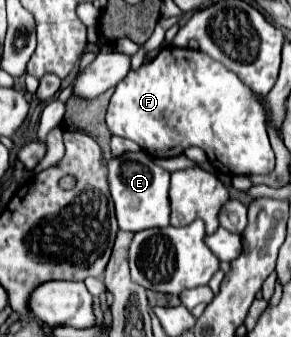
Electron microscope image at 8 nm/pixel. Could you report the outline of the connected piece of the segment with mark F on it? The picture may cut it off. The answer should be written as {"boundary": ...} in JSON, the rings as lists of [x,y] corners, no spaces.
{"boundary":[[[164,47],[150,63],[130,71],[110,99],[106,125],[112,135],[138,143],[150,157],[176,157],[194,145],[200,147],[210,165],[224,175],[266,175],[274,169],[274,151],[266,133],[262,101],[238,79],[236,73],[198,49]]]}

